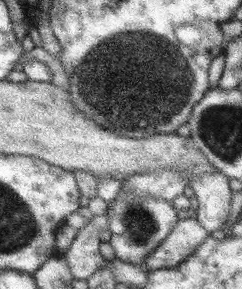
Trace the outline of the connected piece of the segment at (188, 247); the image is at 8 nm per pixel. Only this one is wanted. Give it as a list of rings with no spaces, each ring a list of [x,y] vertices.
[[[196,218],[179,219],[168,236],[145,258],[141,266],[146,272],[175,267],[190,256],[207,236],[209,232],[197,222]]]

